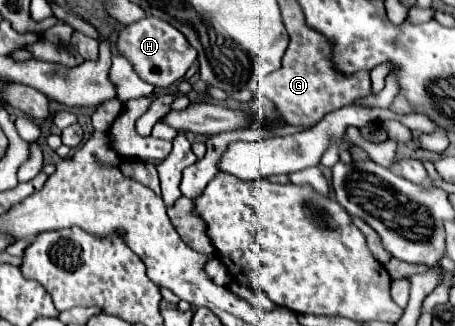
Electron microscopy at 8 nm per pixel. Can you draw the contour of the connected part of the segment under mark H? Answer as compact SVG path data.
M146 16L130 26L126 26L118 34L118 50L122 56L126 56L132 64L138 76L158 88L168 88L170 84L184 78L186 70L194 64L196 52L190 48L190 42L182 32L178 32L172 24L166 24L164 20L158 20L154 16Z

